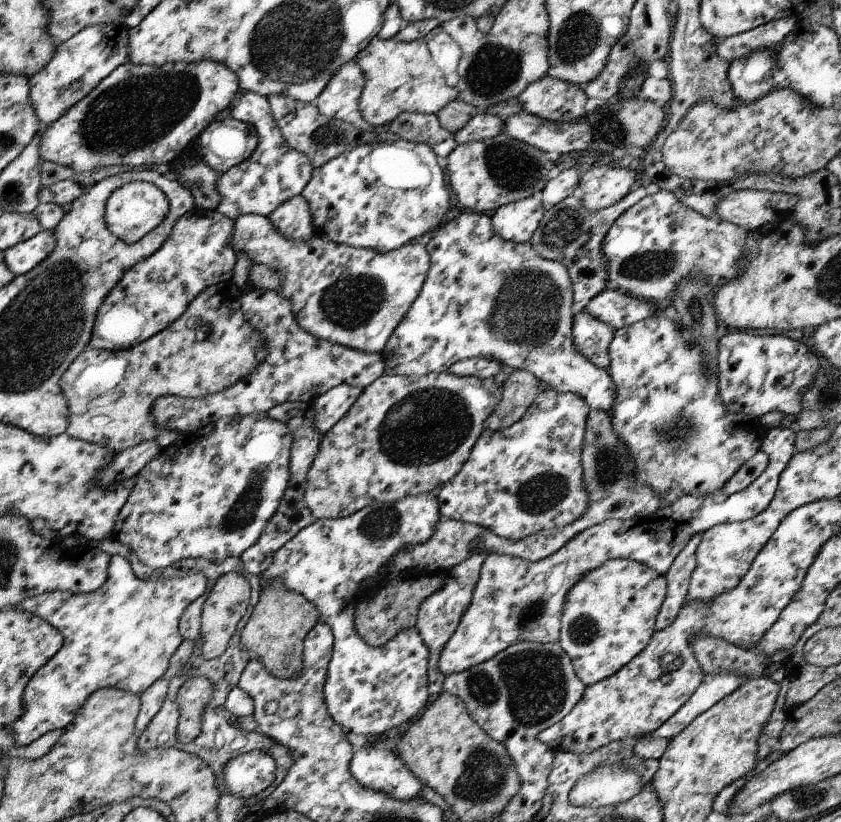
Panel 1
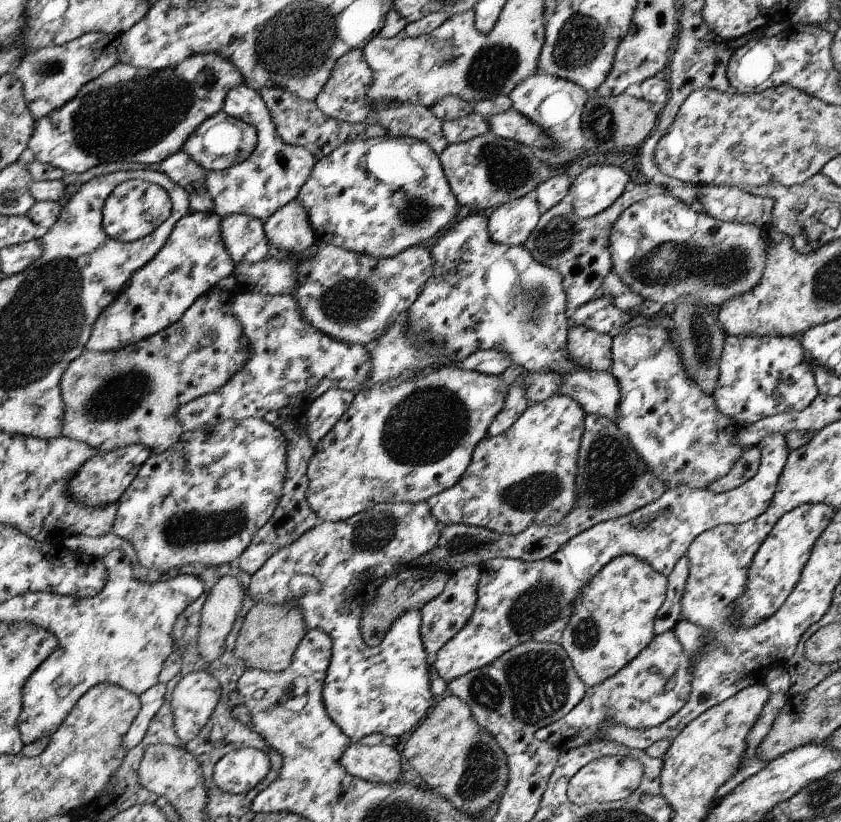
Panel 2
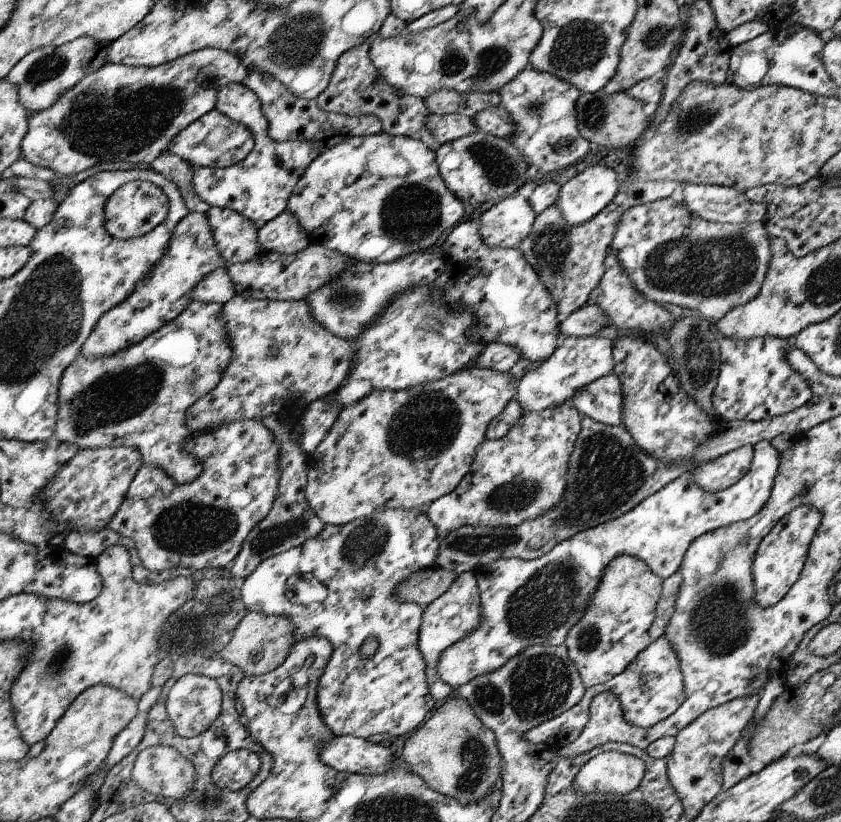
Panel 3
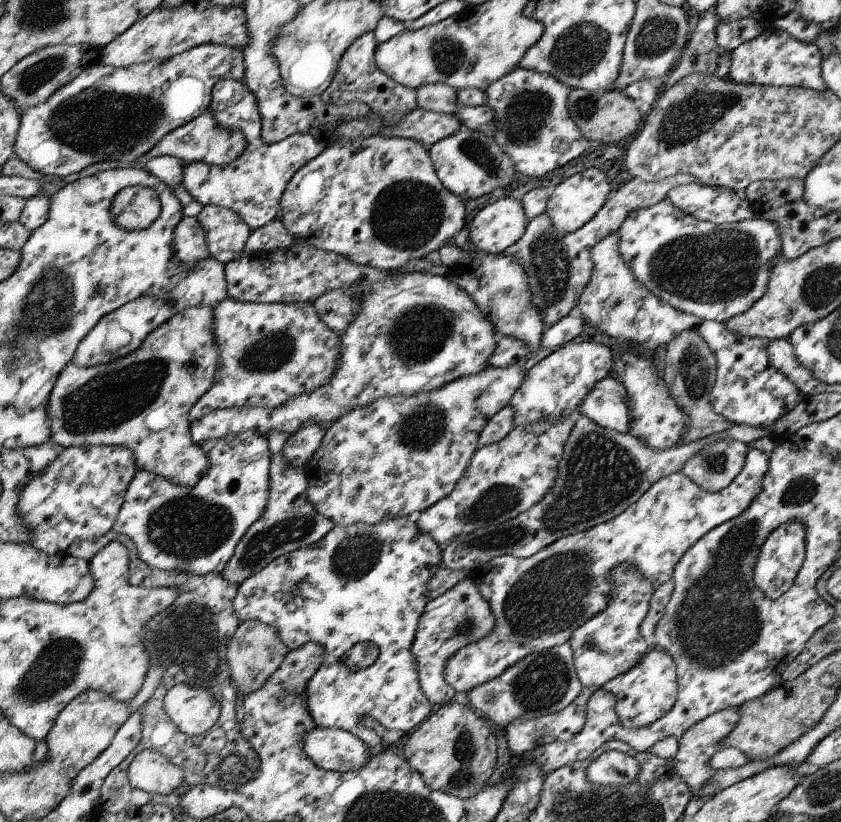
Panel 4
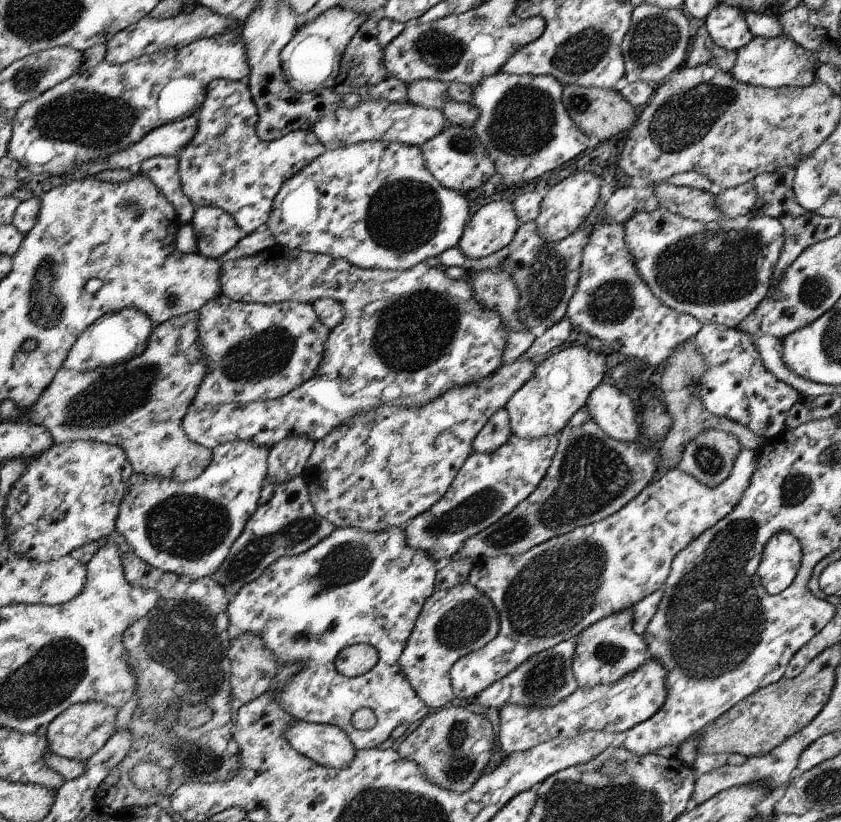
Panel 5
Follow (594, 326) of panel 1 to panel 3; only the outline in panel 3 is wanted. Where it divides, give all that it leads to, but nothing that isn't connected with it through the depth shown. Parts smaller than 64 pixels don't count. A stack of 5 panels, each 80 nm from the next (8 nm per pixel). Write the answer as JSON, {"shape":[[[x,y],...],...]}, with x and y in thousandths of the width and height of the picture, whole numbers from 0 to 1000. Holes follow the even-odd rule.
{"shape":[[[709,408],[677,409],[668,412],[662,427],[652,438],[628,451],[614,467],[614,487],[623,496],[624,504],[644,501],[652,495],[675,490],[687,476],[696,474],[705,462],[728,454],[732,443],[729,437],[729,422],[729,415]]]}

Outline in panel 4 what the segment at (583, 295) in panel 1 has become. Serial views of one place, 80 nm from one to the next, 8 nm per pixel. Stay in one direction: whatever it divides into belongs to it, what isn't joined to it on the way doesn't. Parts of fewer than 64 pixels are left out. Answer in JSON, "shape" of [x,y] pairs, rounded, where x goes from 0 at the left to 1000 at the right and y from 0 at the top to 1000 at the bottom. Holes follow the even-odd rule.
{"shape":[[[813,212],[784,220],[768,221],[759,217],[751,218],[737,231],[728,234],[723,246],[705,263],[705,266],[683,282],[668,283],[658,274],[658,268],[652,259],[631,265],[621,290],[609,296],[599,308],[611,310],[629,336],[634,369],[648,387],[646,404],[686,377],[691,360],[705,338],[707,321],[703,307],[706,307],[706,302],[715,292],[728,283],[735,283],[751,257],[775,252],[787,242],[792,242],[800,229],[828,221],[831,220],[824,214]]]}

